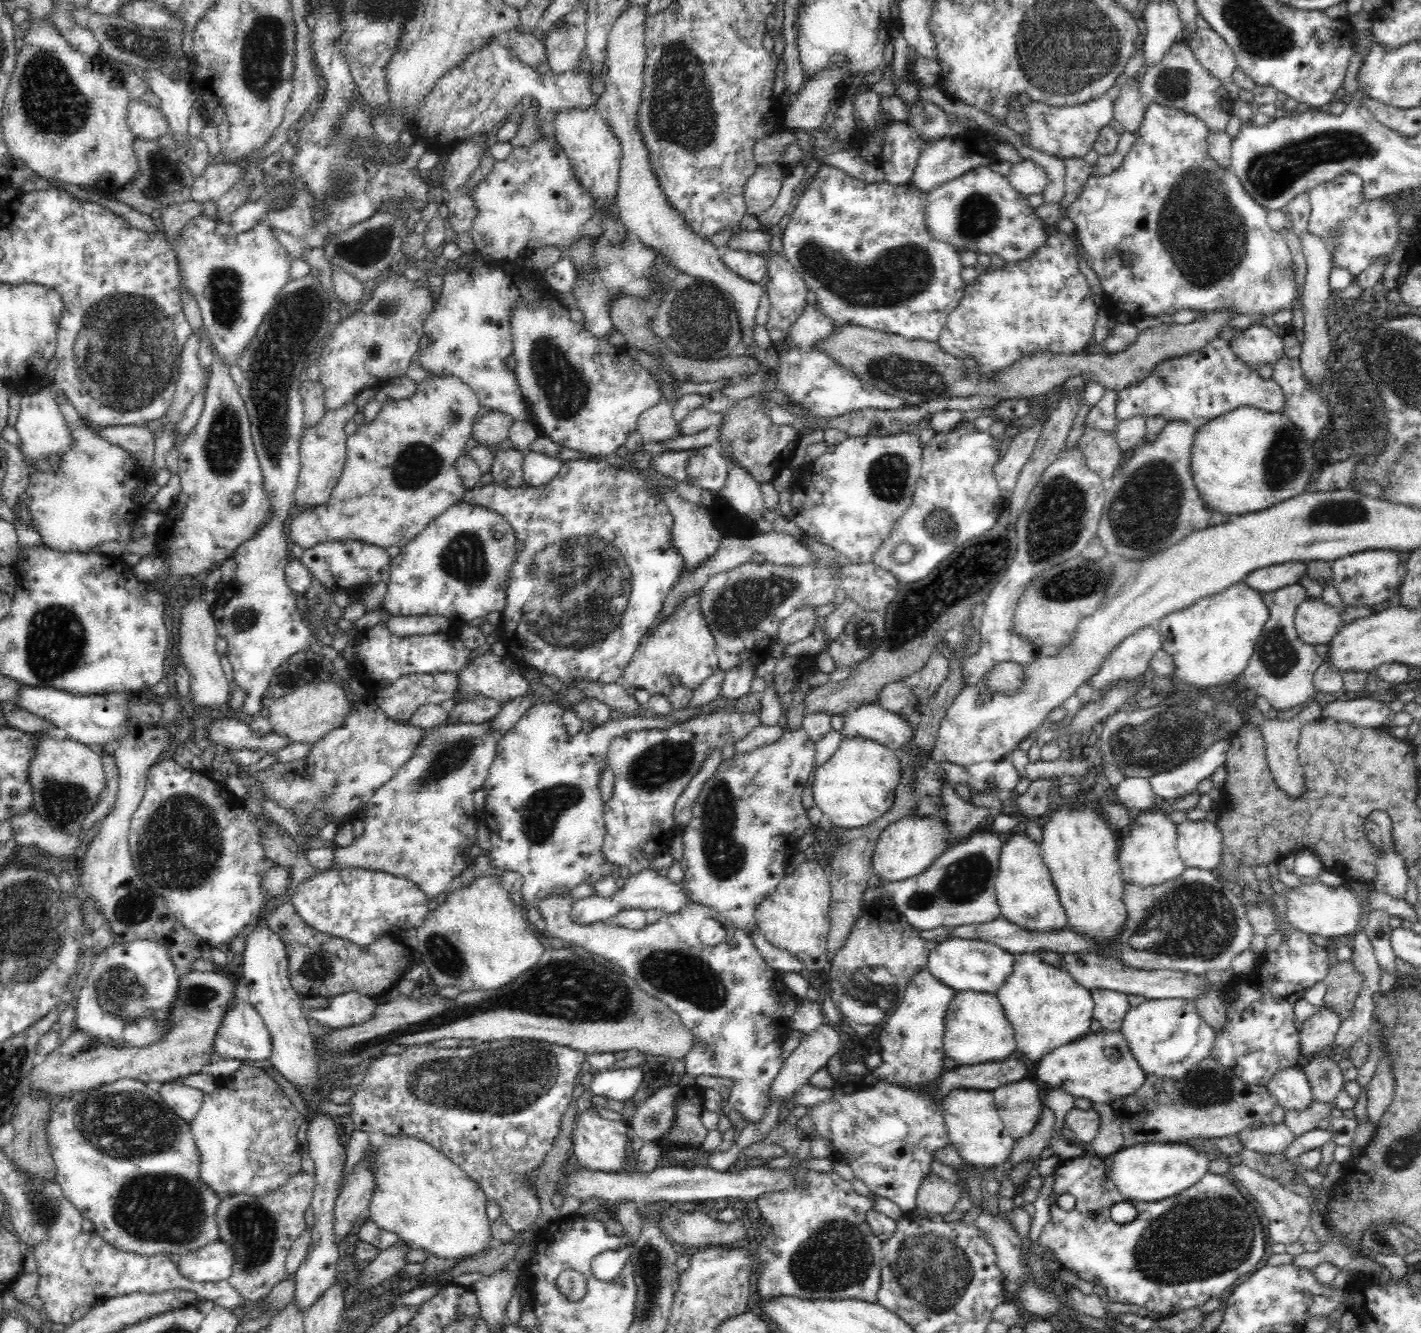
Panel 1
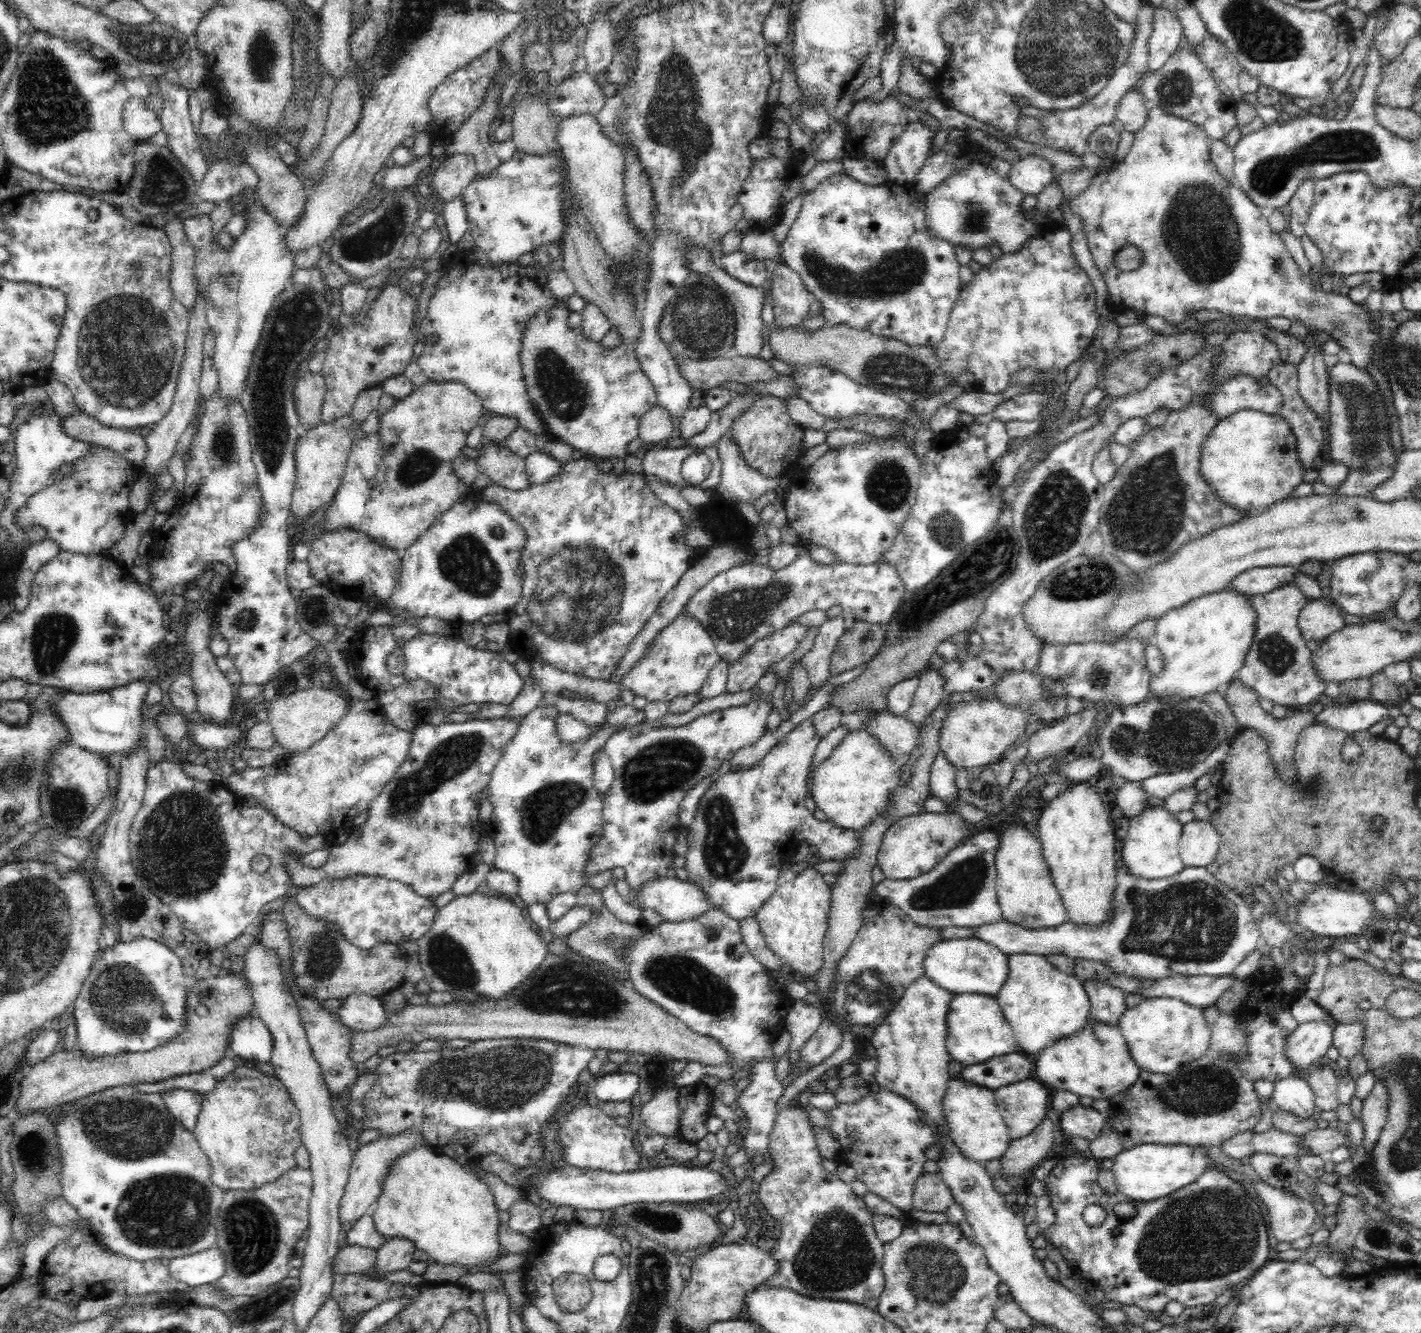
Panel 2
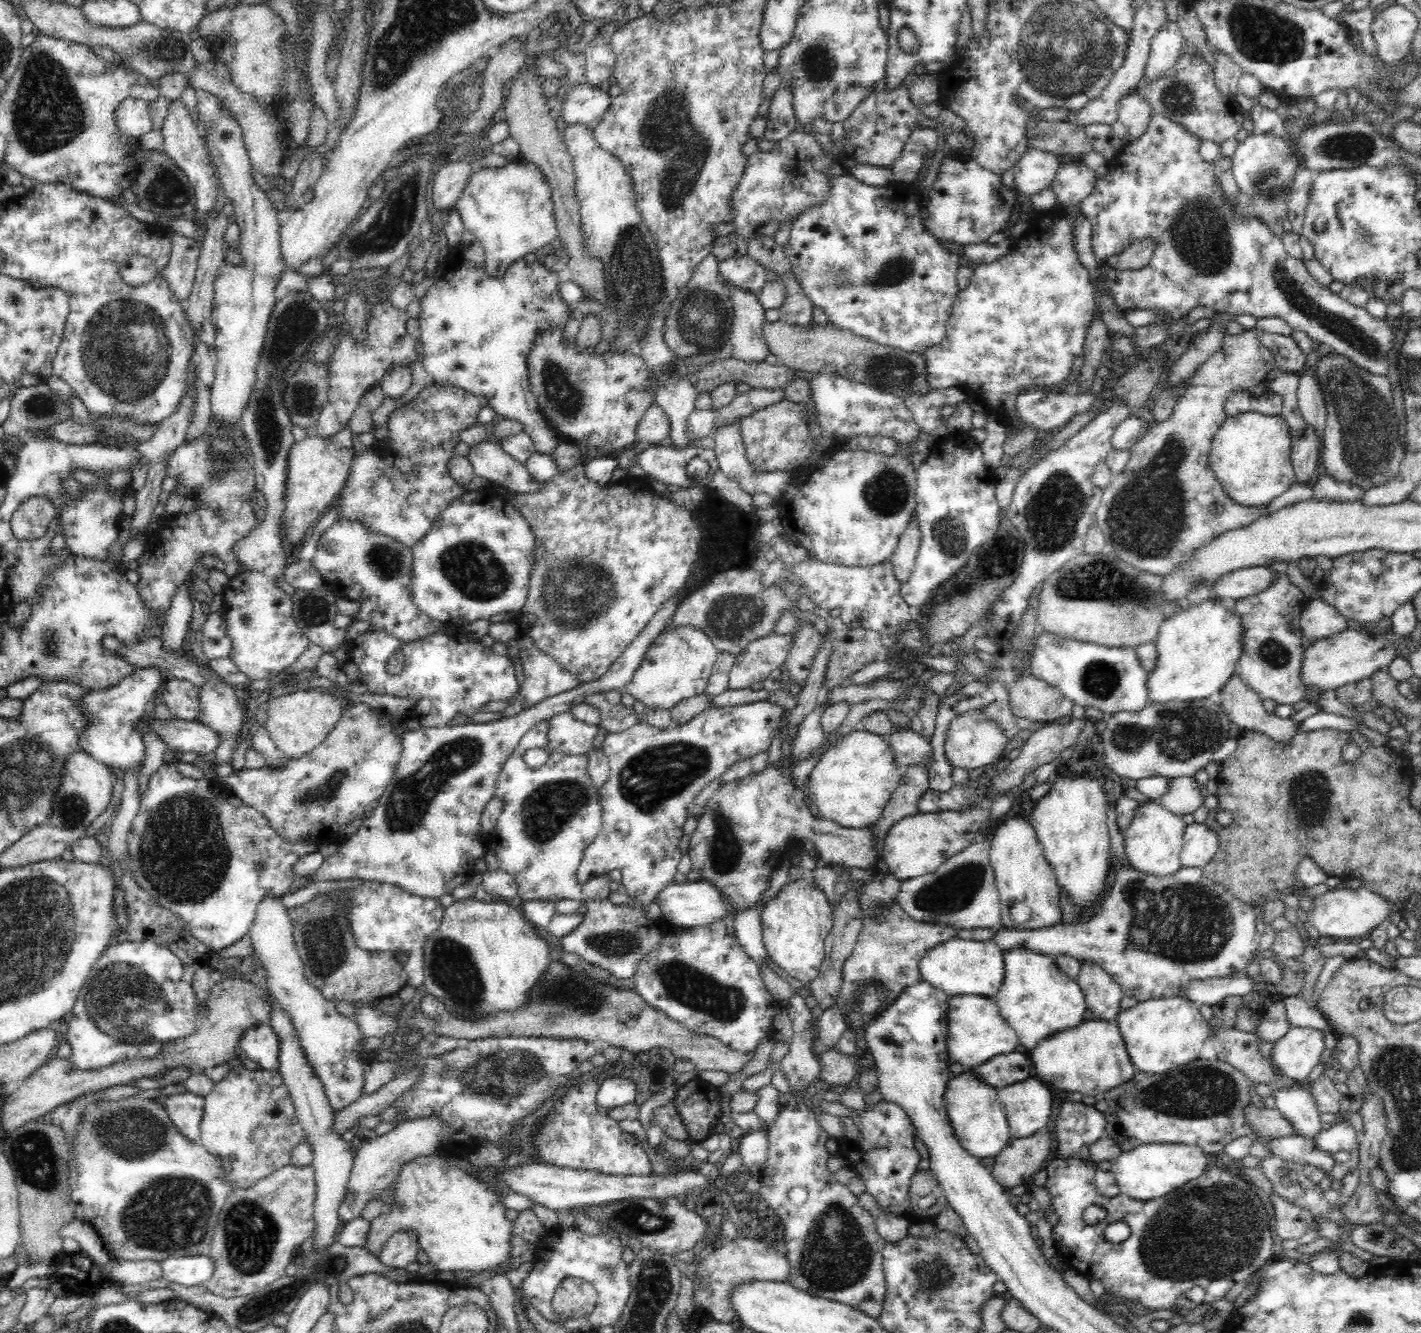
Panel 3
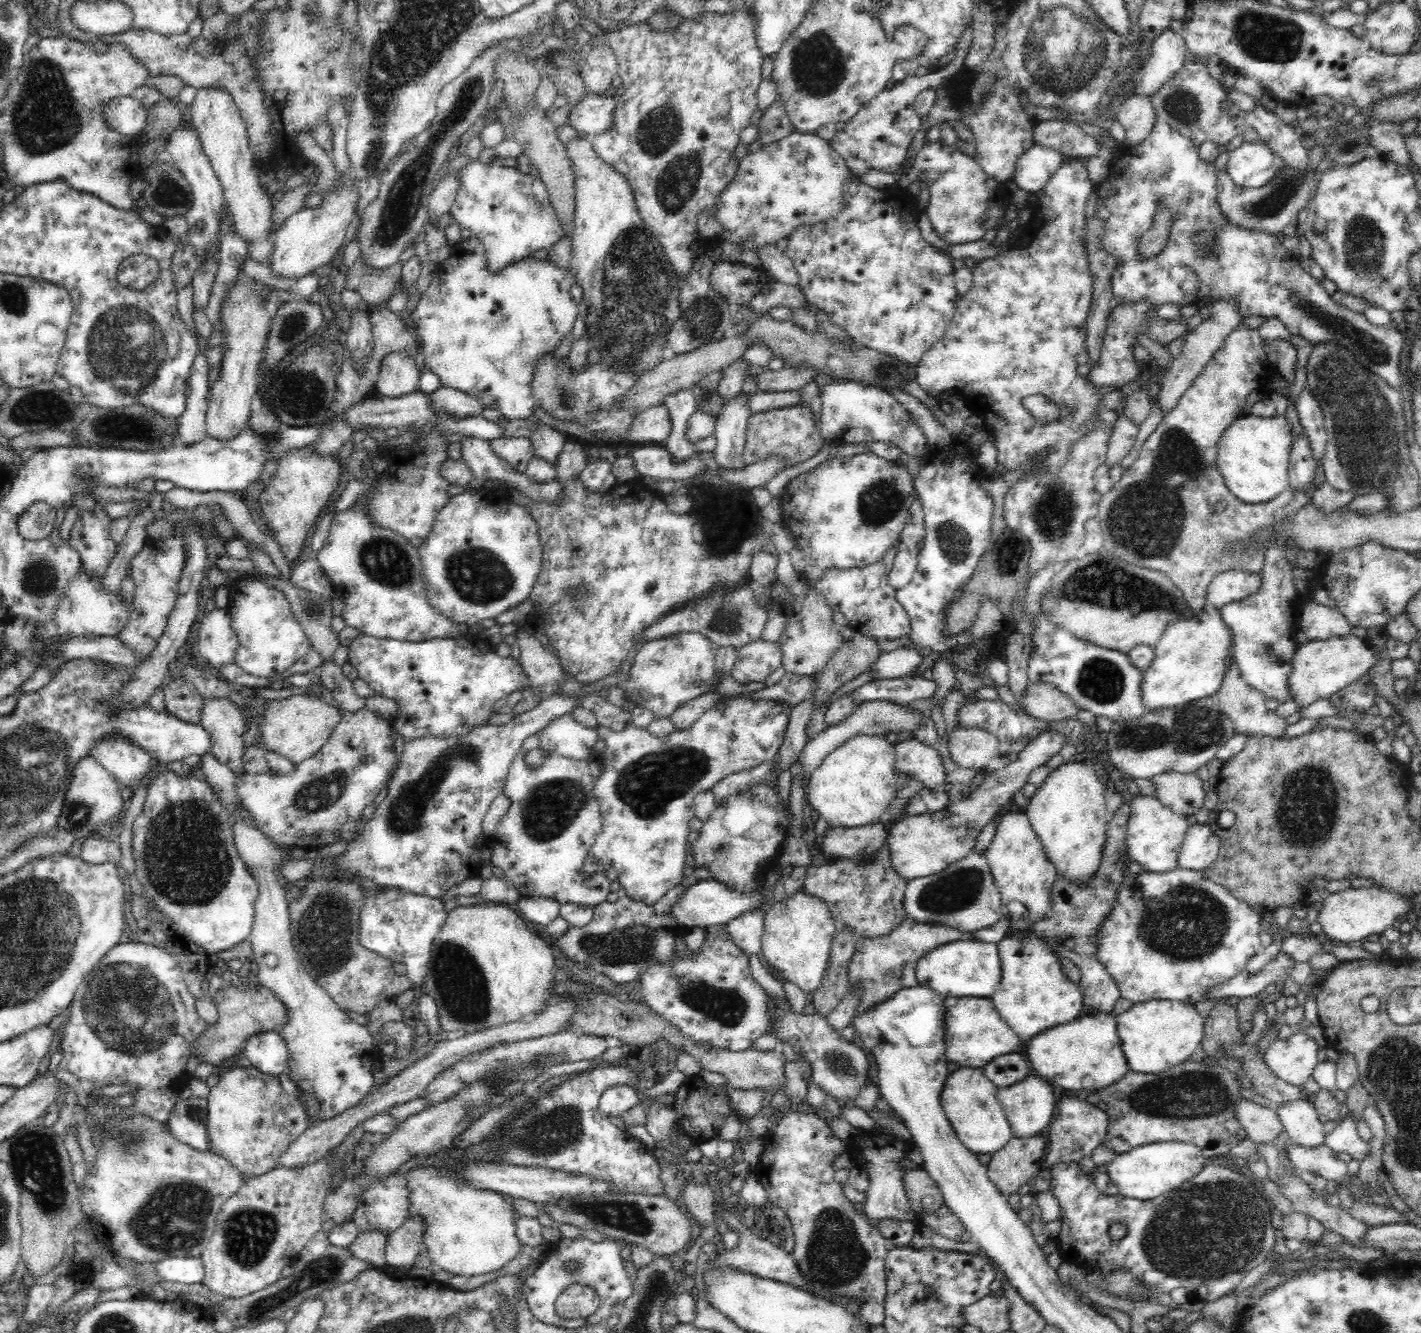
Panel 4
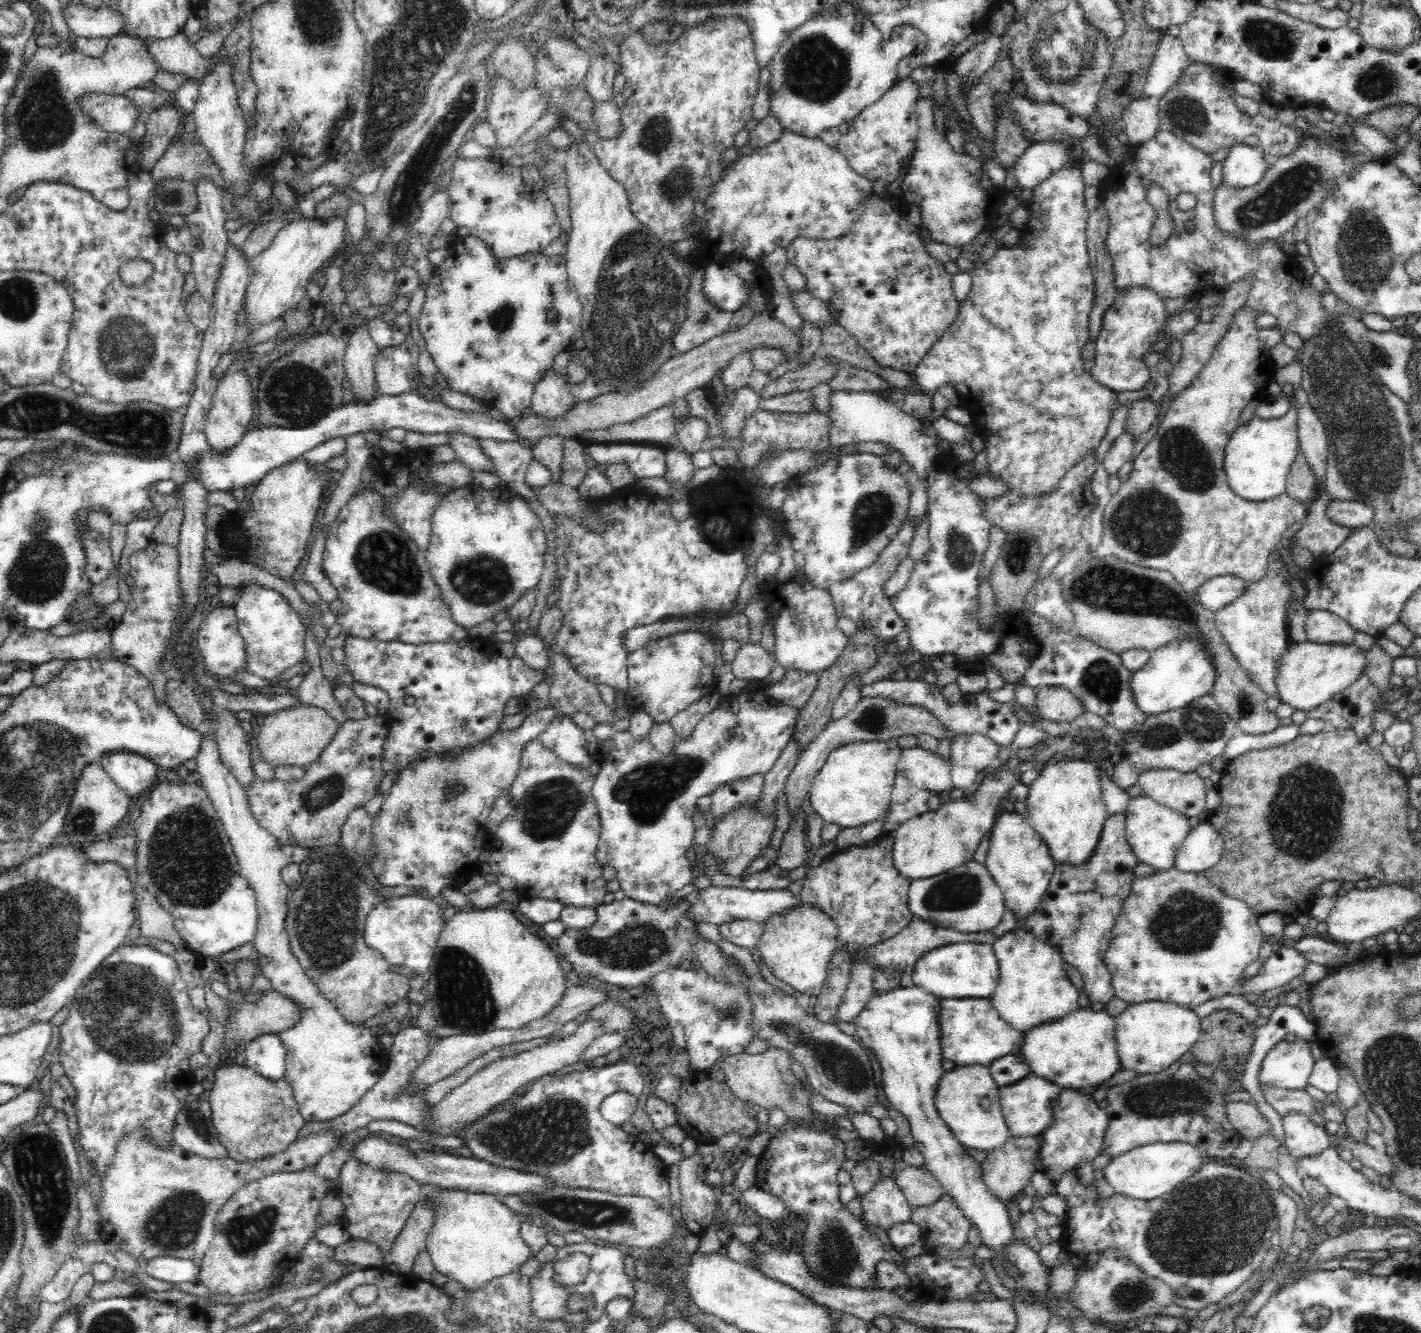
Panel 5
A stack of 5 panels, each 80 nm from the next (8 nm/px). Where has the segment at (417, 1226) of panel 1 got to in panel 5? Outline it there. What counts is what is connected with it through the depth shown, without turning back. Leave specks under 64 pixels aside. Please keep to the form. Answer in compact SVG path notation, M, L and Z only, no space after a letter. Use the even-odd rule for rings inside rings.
M429 1185L423 1187L422 1200L430 1203L431 1198L437 1198L439 1202L439 1211L435 1216L432 1230L428 1233L425 1250L430 1255L434 1269L449 1280L458 1283L465 1295L474 1294L496 1278L519 1272L520 1267L534 1255L527 1242L520 1236L522 1217L501 1204L497 1196L460 1190L445 1190L444 1193L438 1193L438 1187ZM349 1239L334 1248L334 1261L337 1264L376 1268L385 1264L380 1249L374 1243Z

